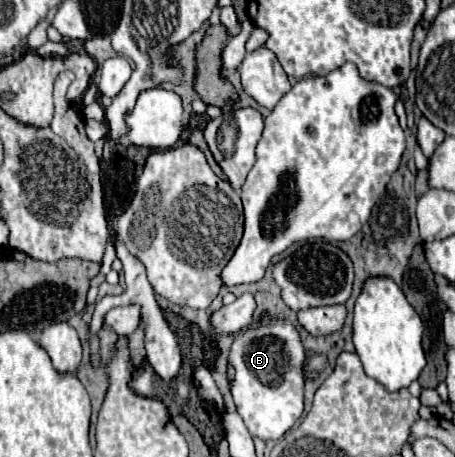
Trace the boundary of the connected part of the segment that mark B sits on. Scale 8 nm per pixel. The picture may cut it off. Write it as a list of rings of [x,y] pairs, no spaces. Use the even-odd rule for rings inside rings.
[[[286,320],[242,330],[230,348],[228,362],[236,368],[232,396],[246,428],[260,440],[280,440],[304,410],[304,346],[298,330]]]

